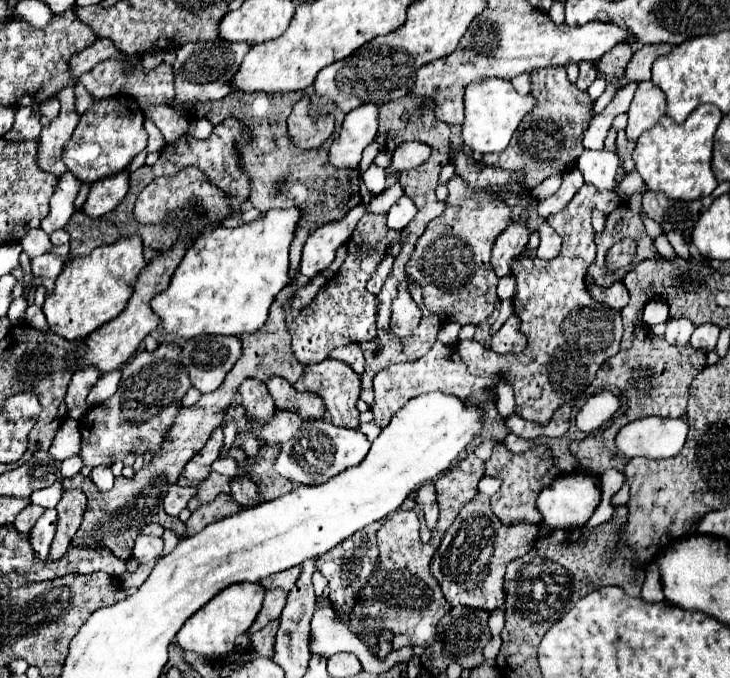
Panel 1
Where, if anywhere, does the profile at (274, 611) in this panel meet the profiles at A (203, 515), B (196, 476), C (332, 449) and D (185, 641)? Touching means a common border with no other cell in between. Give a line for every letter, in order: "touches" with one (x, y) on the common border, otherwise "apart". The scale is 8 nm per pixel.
A: apart
B: apart
C: apart
D: touches (258, 612)

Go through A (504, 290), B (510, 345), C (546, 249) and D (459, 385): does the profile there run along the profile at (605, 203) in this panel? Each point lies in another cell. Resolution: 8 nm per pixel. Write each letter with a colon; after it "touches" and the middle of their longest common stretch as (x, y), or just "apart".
A: touches (516, 285)
B: touches (523, 334)
C: touches (560, 248)
D: touches (469, 370)

